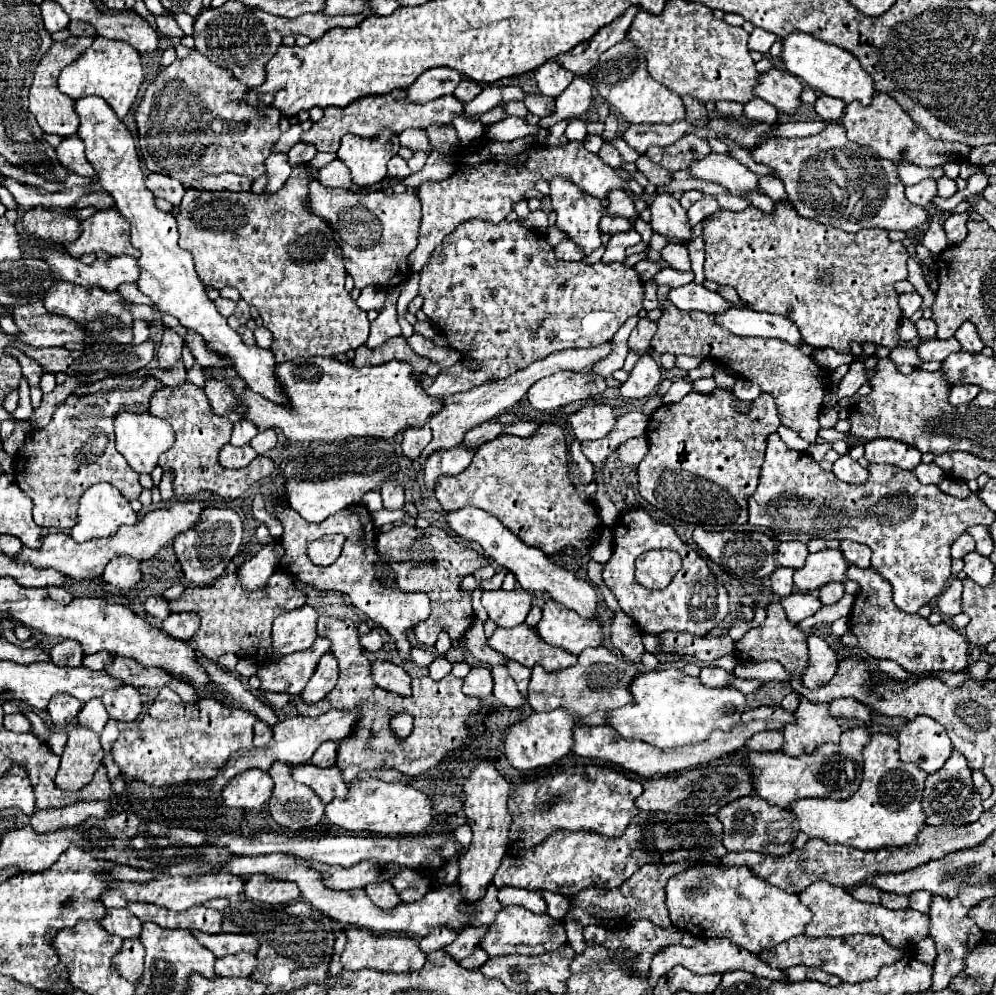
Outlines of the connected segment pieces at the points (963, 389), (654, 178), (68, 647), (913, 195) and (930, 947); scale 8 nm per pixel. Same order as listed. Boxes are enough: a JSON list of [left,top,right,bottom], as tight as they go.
[[948,385,980,405],[636,155,672,187],[50,639,84,667],[906,179,936,207],[916,937,936,967]]

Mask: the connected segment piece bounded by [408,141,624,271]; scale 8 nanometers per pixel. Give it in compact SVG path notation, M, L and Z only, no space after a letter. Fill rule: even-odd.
M570 141L568 145L544 149L544 147L530 147L528 151L520 153L518 157L502 157L502 159L490 159L486 163L480 163L476 167L458 165L456 173L448 179L436 183L428 181L422 187L418 187L418 199L422 203L422 223L420 223L420 235L418 235L418 247L410 253L410 269L420 271L430 253L442 243L442 239L452 233L462 221L468 219L484 219L490 223L500 223L506 219L506 215L512 211L512 205L520 199L524 199L524 191L532 189L536 181L544 179L550 181L554 177L570 177L582 191L594 197L606 197L610 187L624 185L622 177L606 165L598 155L584 149L582 143Z

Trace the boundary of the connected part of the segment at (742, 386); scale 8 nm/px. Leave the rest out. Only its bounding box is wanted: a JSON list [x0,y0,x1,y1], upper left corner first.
[732,379,762,401]

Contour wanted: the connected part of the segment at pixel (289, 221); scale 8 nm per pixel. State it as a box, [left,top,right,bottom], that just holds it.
[176,165,370,363]

